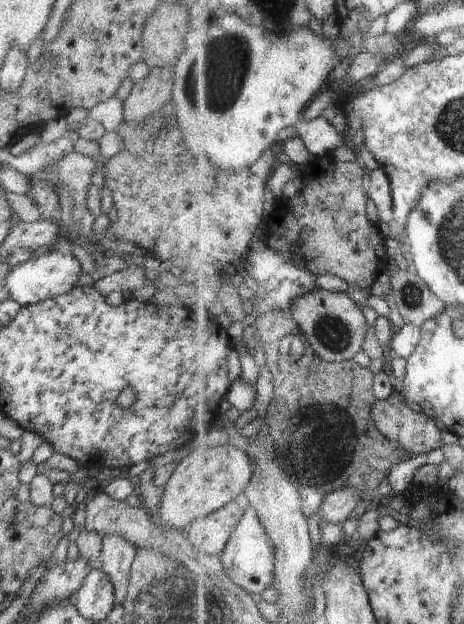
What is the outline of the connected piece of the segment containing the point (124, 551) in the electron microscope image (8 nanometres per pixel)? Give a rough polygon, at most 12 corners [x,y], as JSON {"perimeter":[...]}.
{"perimeter":[[120,534],[102,536],[100,569],[116,606],[128,592],[135,547]]}

